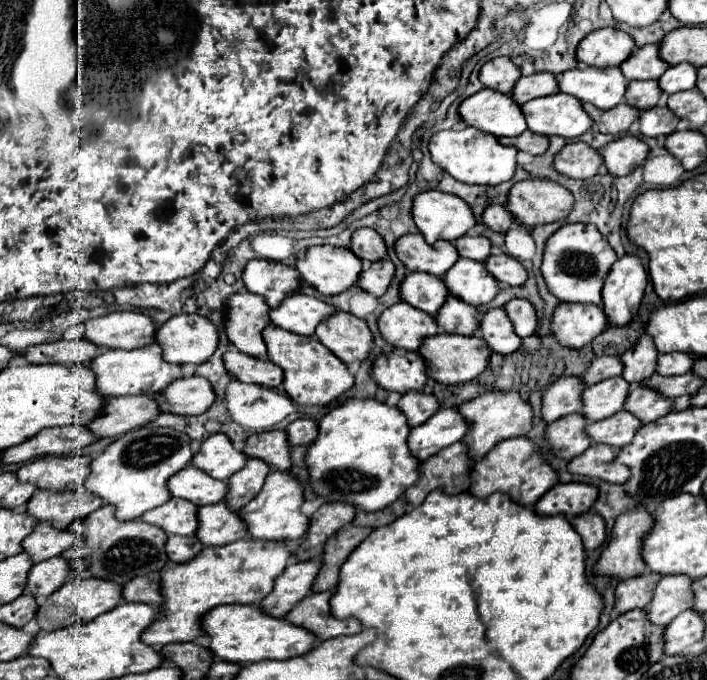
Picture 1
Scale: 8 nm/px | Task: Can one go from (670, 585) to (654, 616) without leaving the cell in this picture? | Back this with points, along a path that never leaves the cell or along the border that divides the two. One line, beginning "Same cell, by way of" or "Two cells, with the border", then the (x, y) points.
Same cell, by way of (672, 597)

